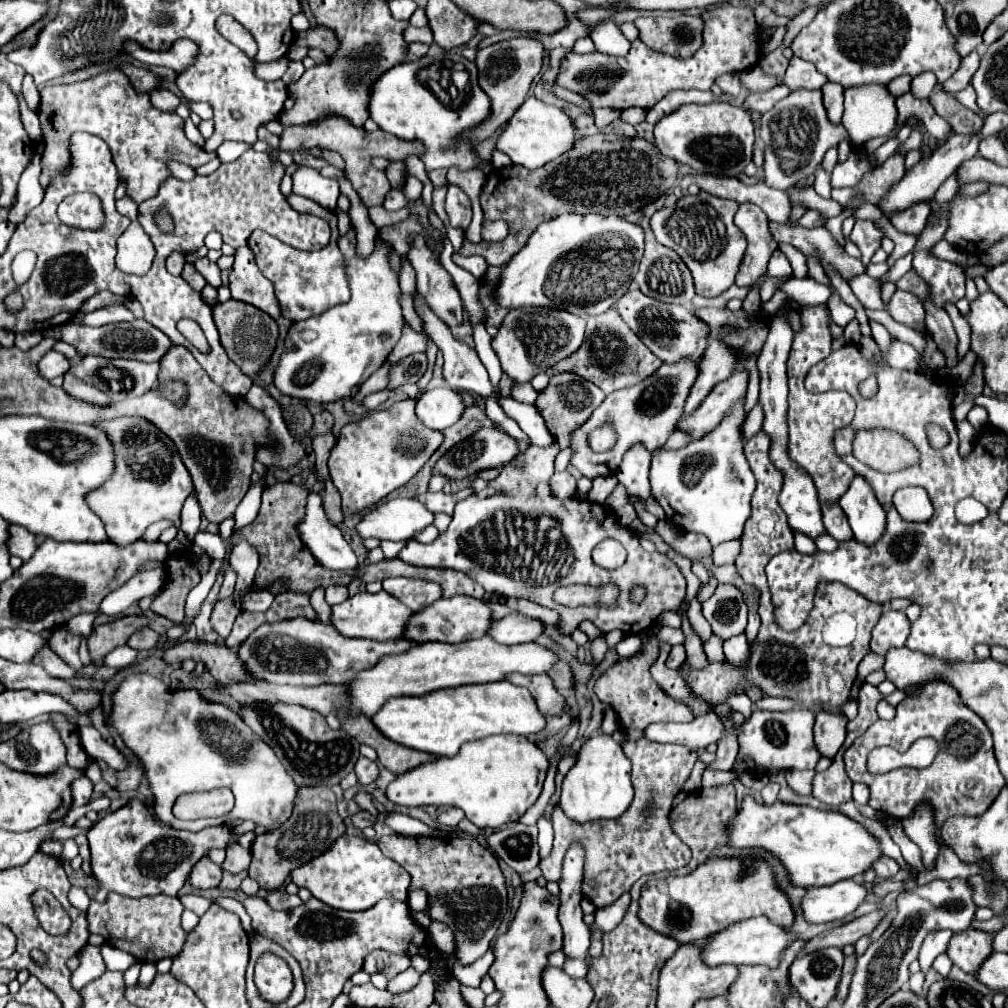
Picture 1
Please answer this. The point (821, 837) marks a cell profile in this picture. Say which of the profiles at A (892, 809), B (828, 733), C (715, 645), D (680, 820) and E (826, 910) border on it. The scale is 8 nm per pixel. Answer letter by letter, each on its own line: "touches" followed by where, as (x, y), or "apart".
A: apart
B: apart
C: apart
D: touches (727, 824)
E: touches (830, 884)

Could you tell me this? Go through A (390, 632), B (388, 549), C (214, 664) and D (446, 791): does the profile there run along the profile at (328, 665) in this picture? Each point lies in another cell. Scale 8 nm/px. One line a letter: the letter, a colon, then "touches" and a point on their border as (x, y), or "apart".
A: touches (362, 638)
B: apart
C: touches (242, 663)
D: apart

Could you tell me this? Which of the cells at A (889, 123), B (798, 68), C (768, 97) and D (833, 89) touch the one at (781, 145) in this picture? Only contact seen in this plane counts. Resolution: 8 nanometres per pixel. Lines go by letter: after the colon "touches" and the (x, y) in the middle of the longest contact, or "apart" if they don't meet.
A: touches (848, 134)
B: touches (806, 89)
C: touches (776, 102)
D: touches (826, 109)

